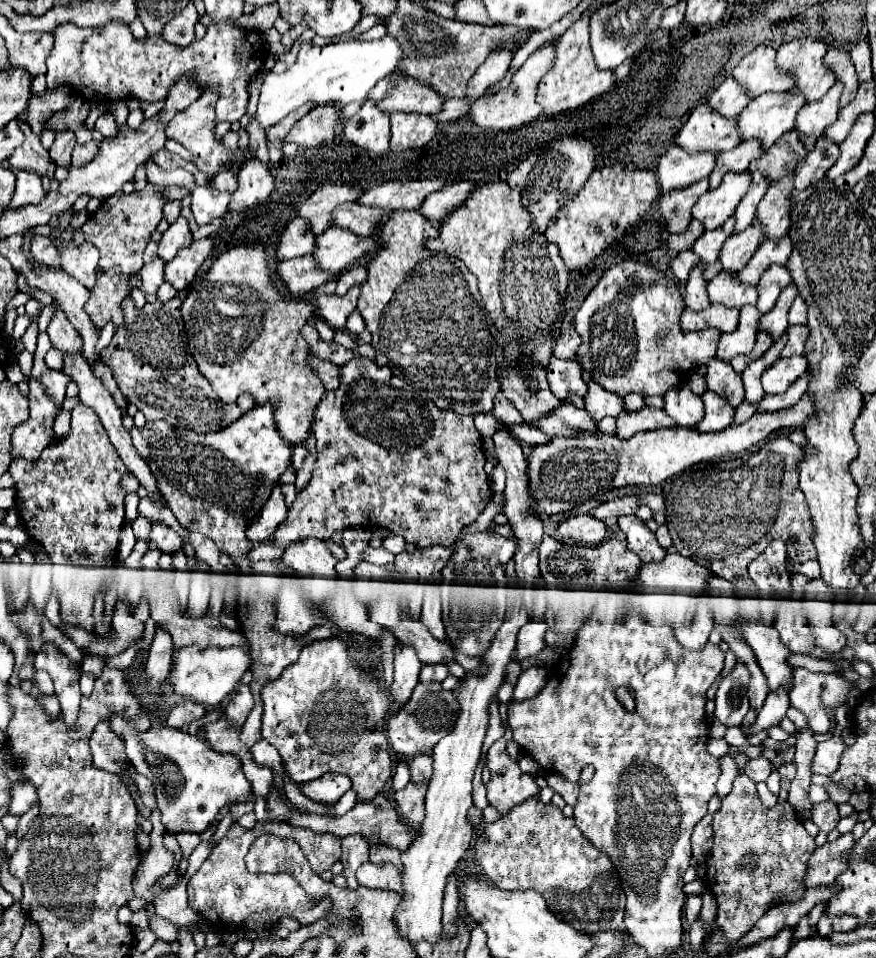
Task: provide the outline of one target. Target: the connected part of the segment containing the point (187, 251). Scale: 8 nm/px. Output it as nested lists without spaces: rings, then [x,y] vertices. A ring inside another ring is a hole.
[[[210,237],[192,241],[188,247],[182,247],[178,251],[178,255],[170,263],[166,263],[164,279],[170,285],[174,285],[178,291],[184,289],[194,279],[196,271],[204,263],[204,259],[210,255],[210,249],[212,249],[212,239]]]

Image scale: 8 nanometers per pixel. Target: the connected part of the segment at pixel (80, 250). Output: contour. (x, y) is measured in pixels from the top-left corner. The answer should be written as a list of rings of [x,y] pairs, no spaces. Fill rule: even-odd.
[[[72,241],[60,243],[58,249],[62,255],[62,269],[90,289],[96,283],[98,249],[92,243],[82,243],[76,247]]]

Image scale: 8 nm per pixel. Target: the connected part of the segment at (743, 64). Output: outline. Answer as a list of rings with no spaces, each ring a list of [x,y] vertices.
[[[758,45],[732,69],[732,77],[748,91],[748,95],[756,97],[766,91],[786,93],[792,87],[792,77],[776,71],[774,55],[776,51],[772,47]]]

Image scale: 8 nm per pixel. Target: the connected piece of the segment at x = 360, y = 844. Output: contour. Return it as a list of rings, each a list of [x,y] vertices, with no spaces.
[[[350,835],[342,839],[342,857],[340,863],[344,865],[342,875],[348,881],[348,889],[358,889],[360,883],[356,879],[356,869],[368,861],[370,841],[362,835]]]

